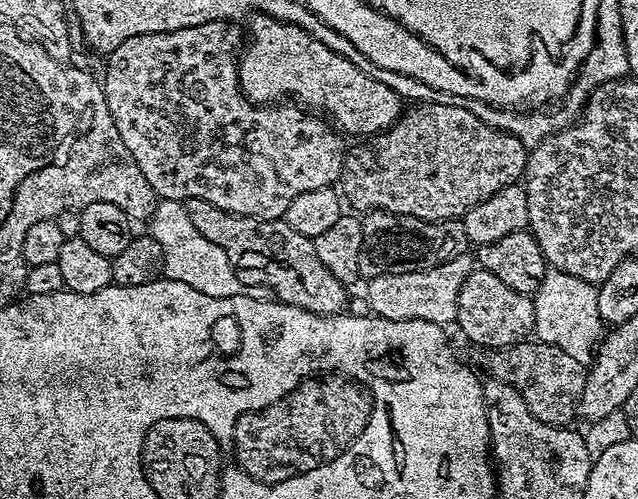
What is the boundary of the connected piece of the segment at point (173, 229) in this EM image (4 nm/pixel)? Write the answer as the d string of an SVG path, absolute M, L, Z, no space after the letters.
M160 199L151 219L147 220L146 231L154 241L158 241L158 245L162 245L164 275L167 278L182 281L182 285L190 285L190 289L198 289L198 293L206 293L206 297L245 294L244 282L230 265L226 253L222 253L214 241L206 241L206 237L198 233L198 228L190 221L187 206L181 200Z

